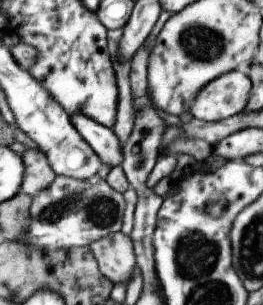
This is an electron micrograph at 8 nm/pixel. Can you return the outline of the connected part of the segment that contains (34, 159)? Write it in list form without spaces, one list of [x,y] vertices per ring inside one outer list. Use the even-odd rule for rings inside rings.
[[[27,149],[21,155],[23,163],[23,181],[19,184],[19,193],[35,197],[39,191],[47,189],[55,179],[55,173],[47,163],[47,159],[39,150]]]

